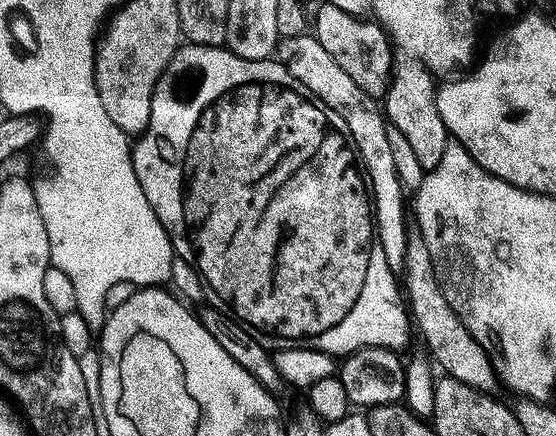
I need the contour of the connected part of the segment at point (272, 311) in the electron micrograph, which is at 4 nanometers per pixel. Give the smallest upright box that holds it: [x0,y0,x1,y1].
[132,44,410,356]

